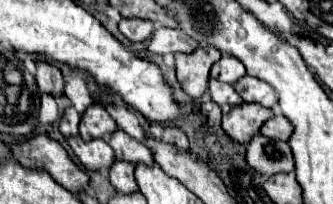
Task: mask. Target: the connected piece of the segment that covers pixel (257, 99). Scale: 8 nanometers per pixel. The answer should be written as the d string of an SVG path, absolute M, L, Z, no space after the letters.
M250 75L242 77L238 83L234 83L234 89L240 93L240 97L246 103L258 103L268 109L274 109L278 105L278 97L274 89L256 77L250 77Z

